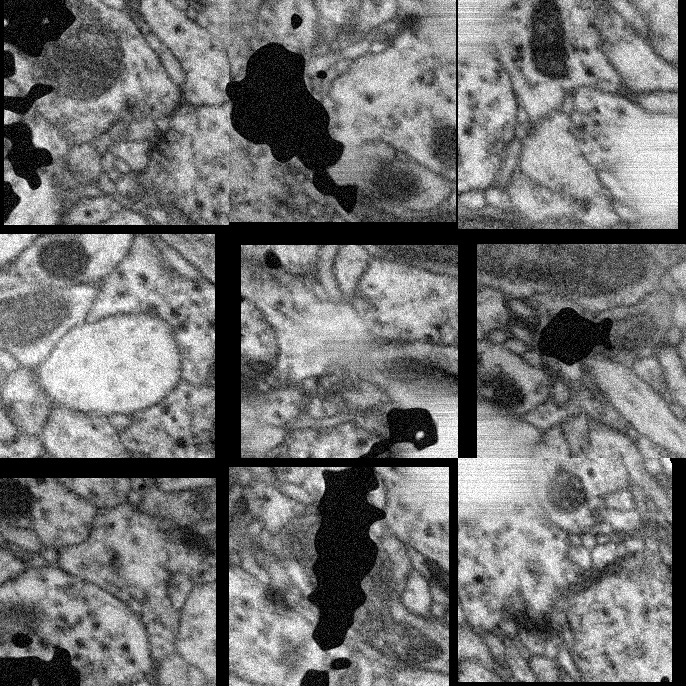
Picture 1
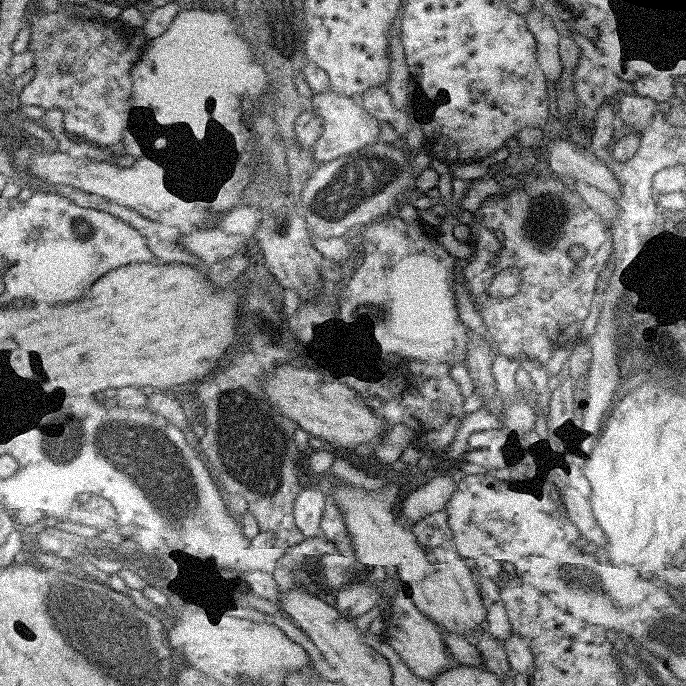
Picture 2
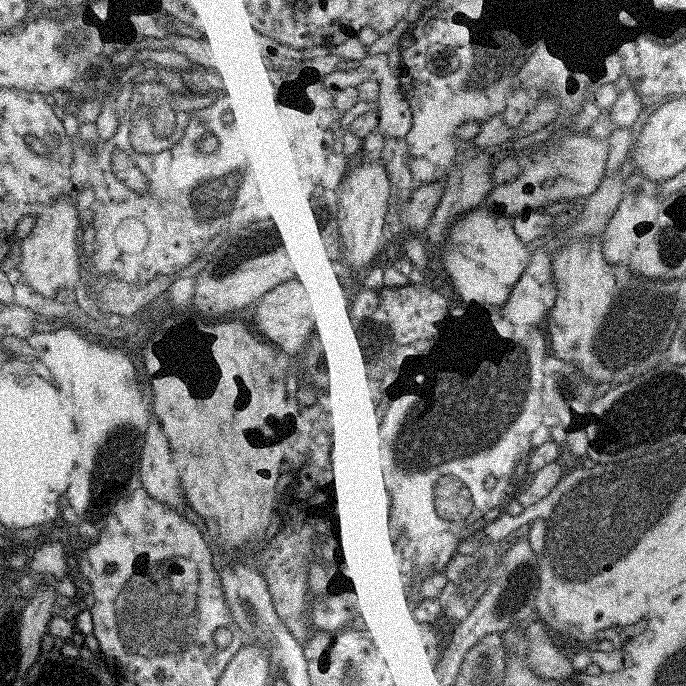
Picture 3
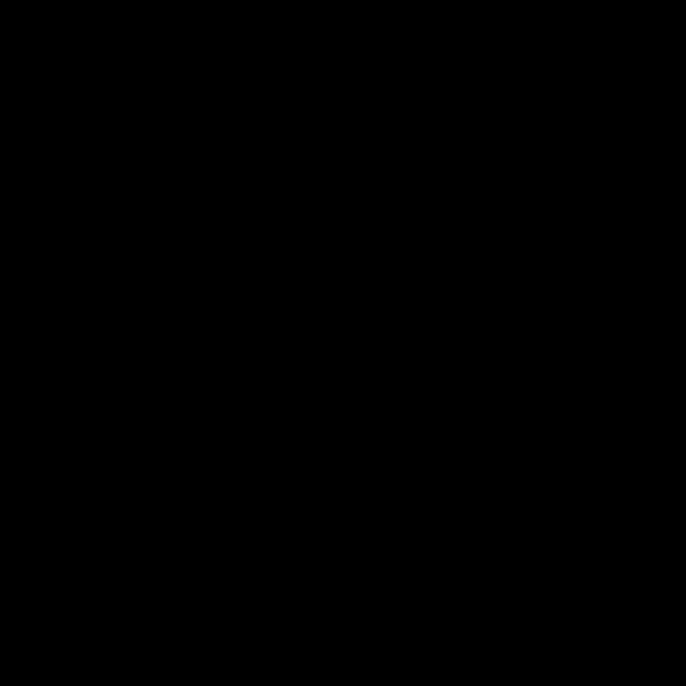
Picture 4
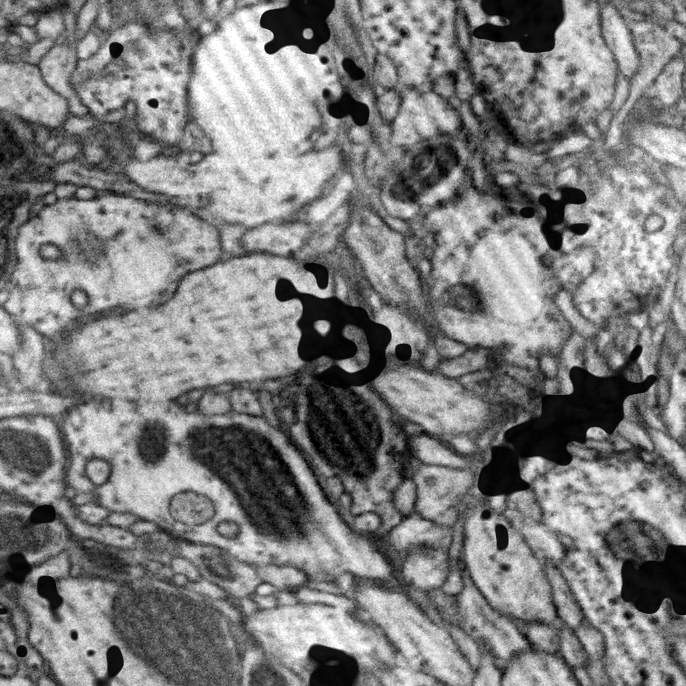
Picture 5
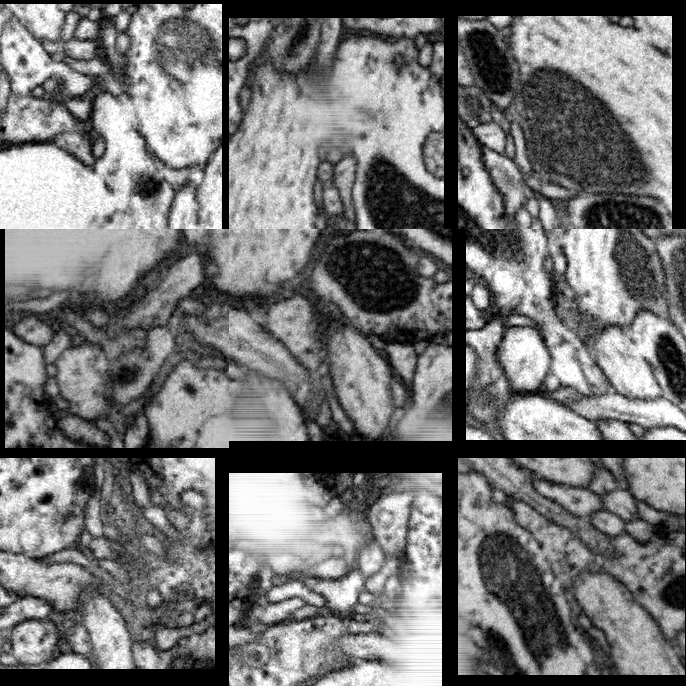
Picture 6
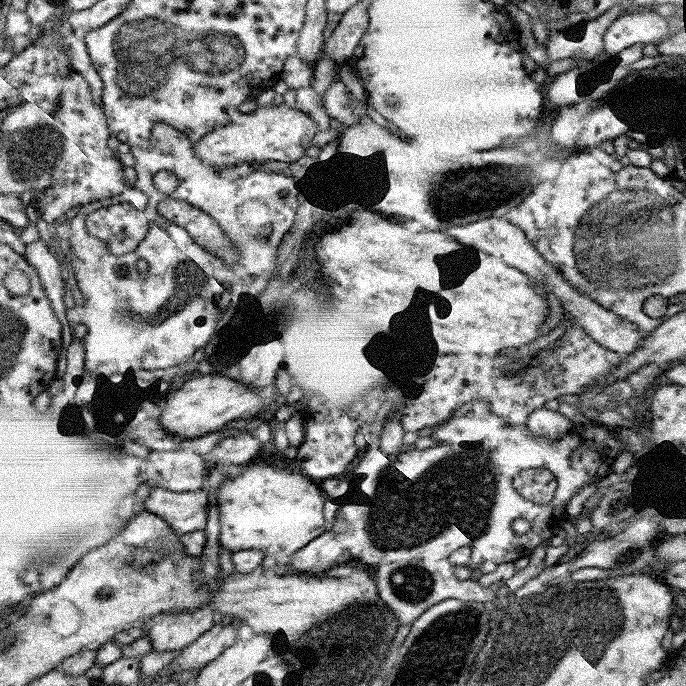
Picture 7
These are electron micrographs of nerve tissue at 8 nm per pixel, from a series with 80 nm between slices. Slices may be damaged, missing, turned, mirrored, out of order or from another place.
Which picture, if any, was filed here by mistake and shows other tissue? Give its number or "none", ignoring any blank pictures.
1

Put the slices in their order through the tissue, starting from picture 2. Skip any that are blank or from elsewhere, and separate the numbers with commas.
2, 5, 6, 3, 7

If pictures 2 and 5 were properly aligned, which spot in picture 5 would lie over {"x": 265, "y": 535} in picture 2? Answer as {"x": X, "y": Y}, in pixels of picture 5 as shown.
{"x": 360, "y": 522}

